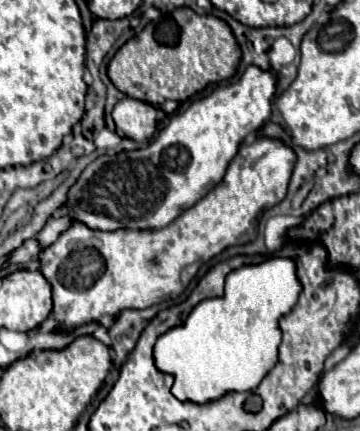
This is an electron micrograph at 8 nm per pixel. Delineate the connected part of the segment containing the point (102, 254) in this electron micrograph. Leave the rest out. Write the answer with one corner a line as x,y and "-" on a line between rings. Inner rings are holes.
256,138
252,144
242,144
234,160
230,162
224,180
210,190
202,200
198,200
192,208
184,210
174,222
160,230
130,230
120,228
112,232
92,230
86,224
72,222
72,226
60,234
60,238
42,252
42,274
52,284
52,300
58,322
66,324
66,330
82,326
86,322
98,320
104,314
118,314
126,308
148,308
152,304
178,298
190,280
196,276
200,266
210,258
218,256
228,246
248,244
256,238
250,234
250,228
258,222
262,210
276,206
284,200
288,182
292,178
292,170
296,164
296,154
278,138

